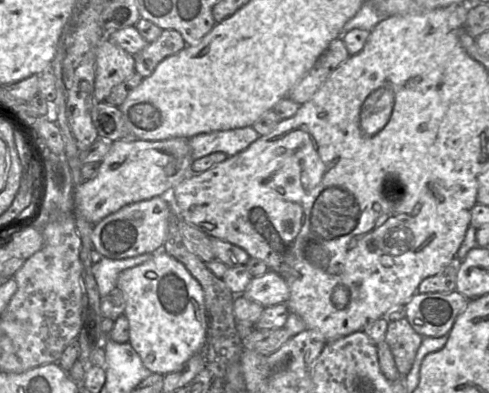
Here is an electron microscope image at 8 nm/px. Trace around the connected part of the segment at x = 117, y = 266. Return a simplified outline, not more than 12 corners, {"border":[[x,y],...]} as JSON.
{"border":[[152,253],[131,258],[103,257],[92,266],[101,298],[117,284],[119,274],[162,253]]}

